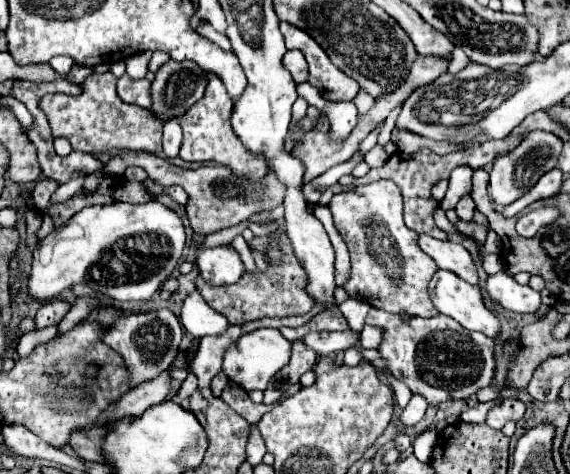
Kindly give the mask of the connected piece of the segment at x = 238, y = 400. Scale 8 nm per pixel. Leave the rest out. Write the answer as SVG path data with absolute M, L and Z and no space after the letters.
M229 383L225 387L225 397L221 397L233 411L237 411L243 419L247 419L251 425L257 425L261 421L261 417L271 411L275 404L272 405L255 405L249 395L245 391L241 391L241 387L237 387L235 383Z

